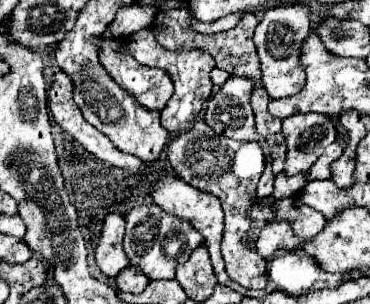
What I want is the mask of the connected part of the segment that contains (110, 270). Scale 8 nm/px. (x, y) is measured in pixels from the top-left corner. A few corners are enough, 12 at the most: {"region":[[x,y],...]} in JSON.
{"region":[[124,216],[104,218],[96,244],[96,266],[116,276],[128,266],[122,250]]}

